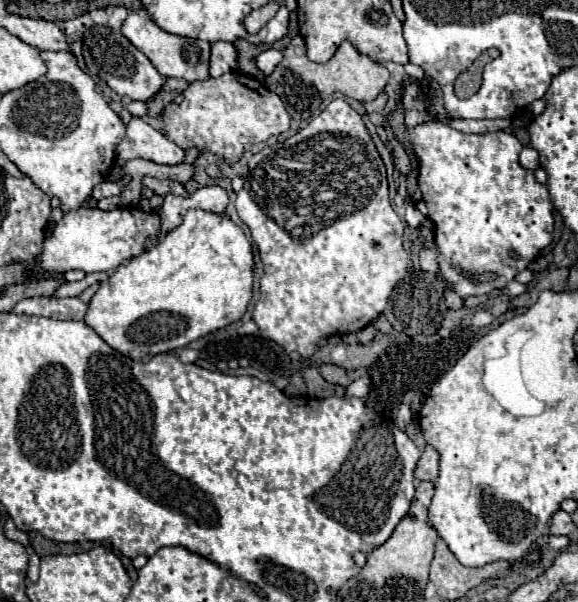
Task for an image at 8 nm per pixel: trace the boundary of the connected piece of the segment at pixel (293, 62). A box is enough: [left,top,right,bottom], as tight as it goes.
[265,36,389,122]

